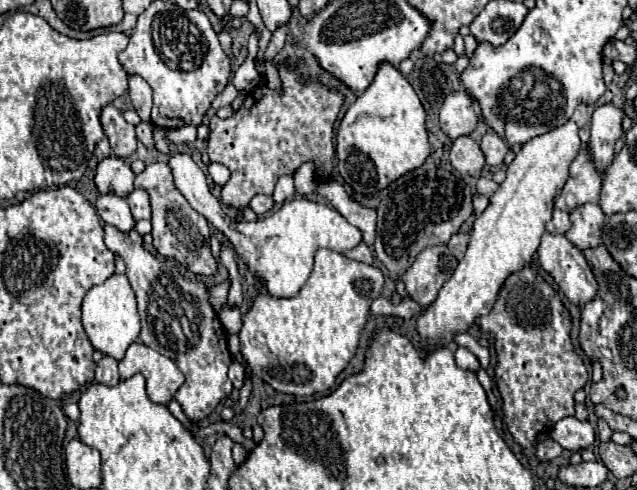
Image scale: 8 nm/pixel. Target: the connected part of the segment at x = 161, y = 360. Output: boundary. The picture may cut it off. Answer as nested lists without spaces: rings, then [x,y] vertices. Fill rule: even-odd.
[[[134,342],[126,350],[124,360],[120,360],[122,380],[138,372],[146,378],[146,394],[156,404],[170,402],[176,390],[184,384],[184,374],[178,370],[178,366],[142,342]]]

